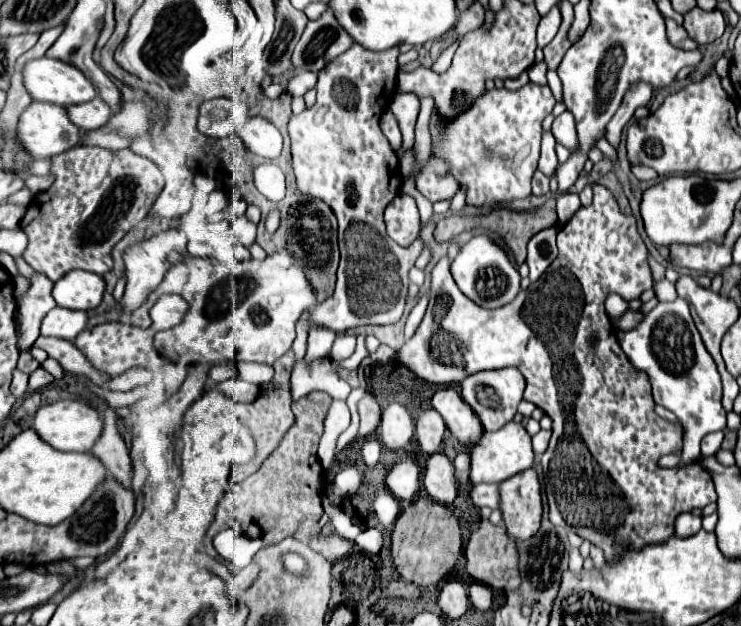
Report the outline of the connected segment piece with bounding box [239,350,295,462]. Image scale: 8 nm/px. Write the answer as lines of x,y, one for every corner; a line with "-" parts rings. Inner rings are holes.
289,350
285,356
281,356
273,366
275,366
275,378
271,380
273,384
277,384
277,390
269,392
267,396
259,396
253,404
239,404
239,416
241,416
241,422
253,432
253,440
255,440
255,456
257,458
255,462
259,462
261,458
267,458
275,448
277,444
281,442
281,438
285,436
285,432
289,430
289,426
293,424
293,412
291,412
291,396
289,396
289,374
291,374
291,368
293,368
293,362
295,362
295,356
293,352

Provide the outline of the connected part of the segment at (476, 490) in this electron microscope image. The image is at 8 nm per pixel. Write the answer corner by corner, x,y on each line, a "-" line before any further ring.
477,484
471,486
469,490
469,498
477,508
489,506
489,508
497,508
499,506
499,490
495,484

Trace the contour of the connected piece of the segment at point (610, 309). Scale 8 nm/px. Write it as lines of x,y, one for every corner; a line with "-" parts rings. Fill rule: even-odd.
609,294
605,300
605,310
609,316
621,316
627,310
627,302
617,294

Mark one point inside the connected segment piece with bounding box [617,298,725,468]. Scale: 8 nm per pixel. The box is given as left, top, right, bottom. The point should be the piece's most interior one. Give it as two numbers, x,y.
666,345

